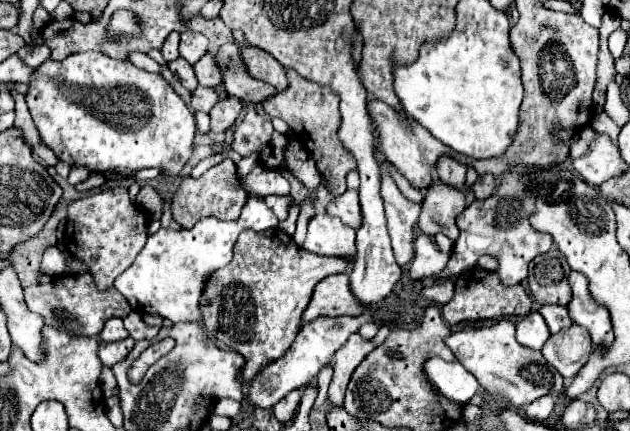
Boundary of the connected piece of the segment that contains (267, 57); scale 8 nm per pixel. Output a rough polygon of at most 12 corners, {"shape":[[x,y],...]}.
{"shape":[[243,45],[249,75],[287,89],[285,67],[271,53]]}

